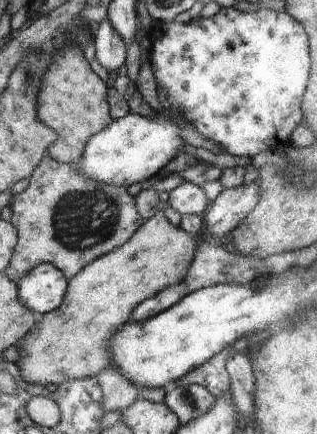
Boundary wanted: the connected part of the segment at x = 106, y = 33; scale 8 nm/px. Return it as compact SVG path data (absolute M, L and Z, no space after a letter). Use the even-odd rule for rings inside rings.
M107 17L99 26L95 40L99 62L109 70L109 73L119 70L126 63L126 43L115 26L111 26Z

